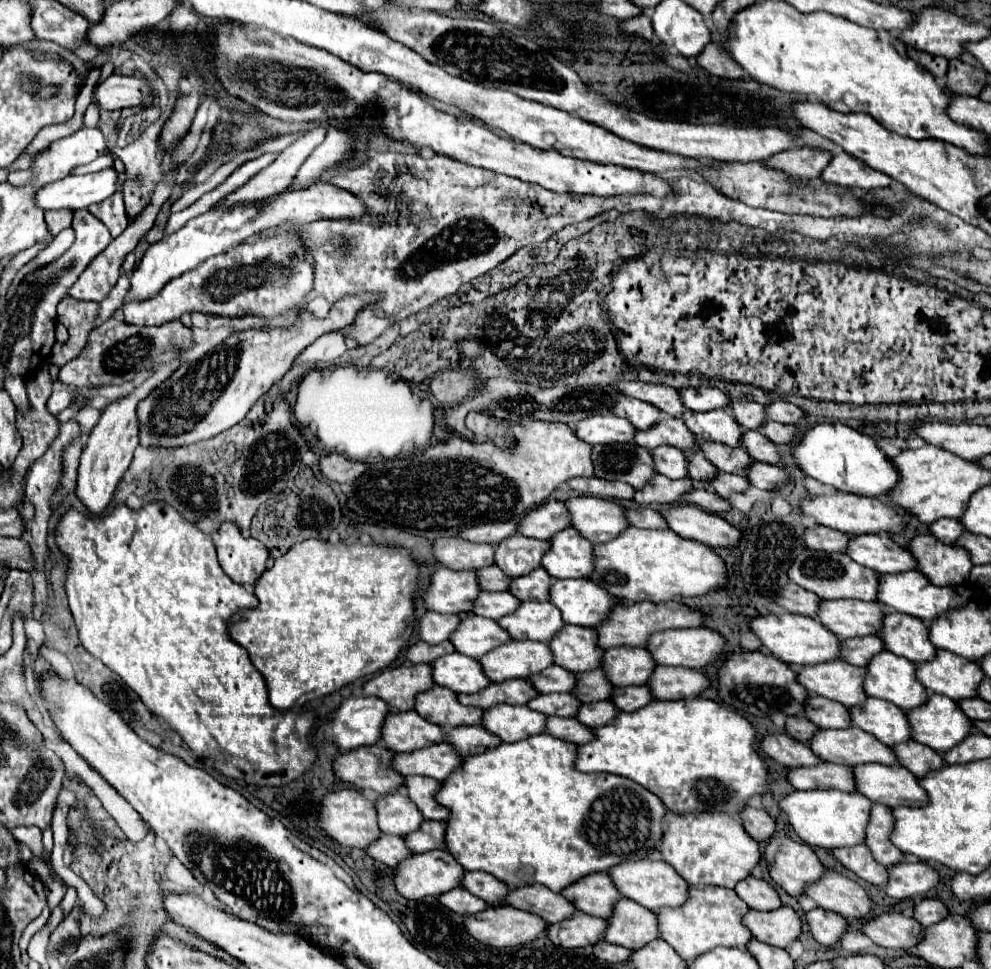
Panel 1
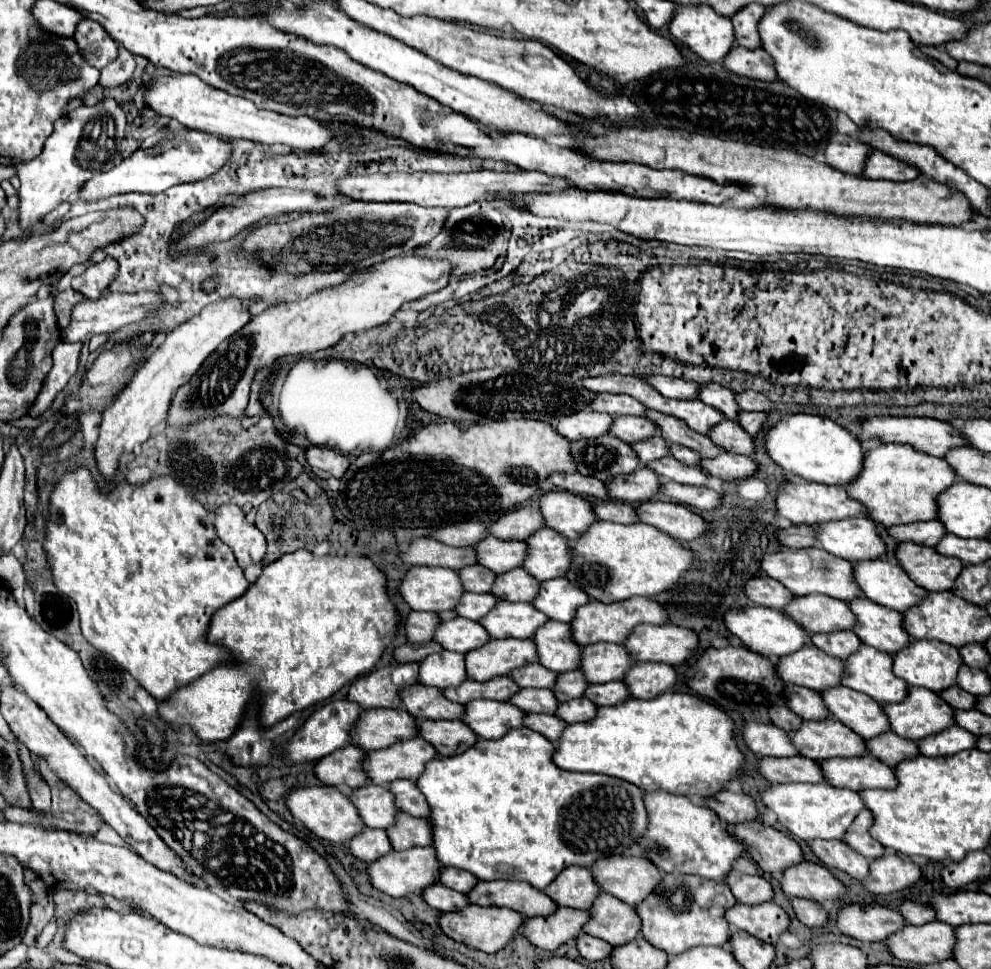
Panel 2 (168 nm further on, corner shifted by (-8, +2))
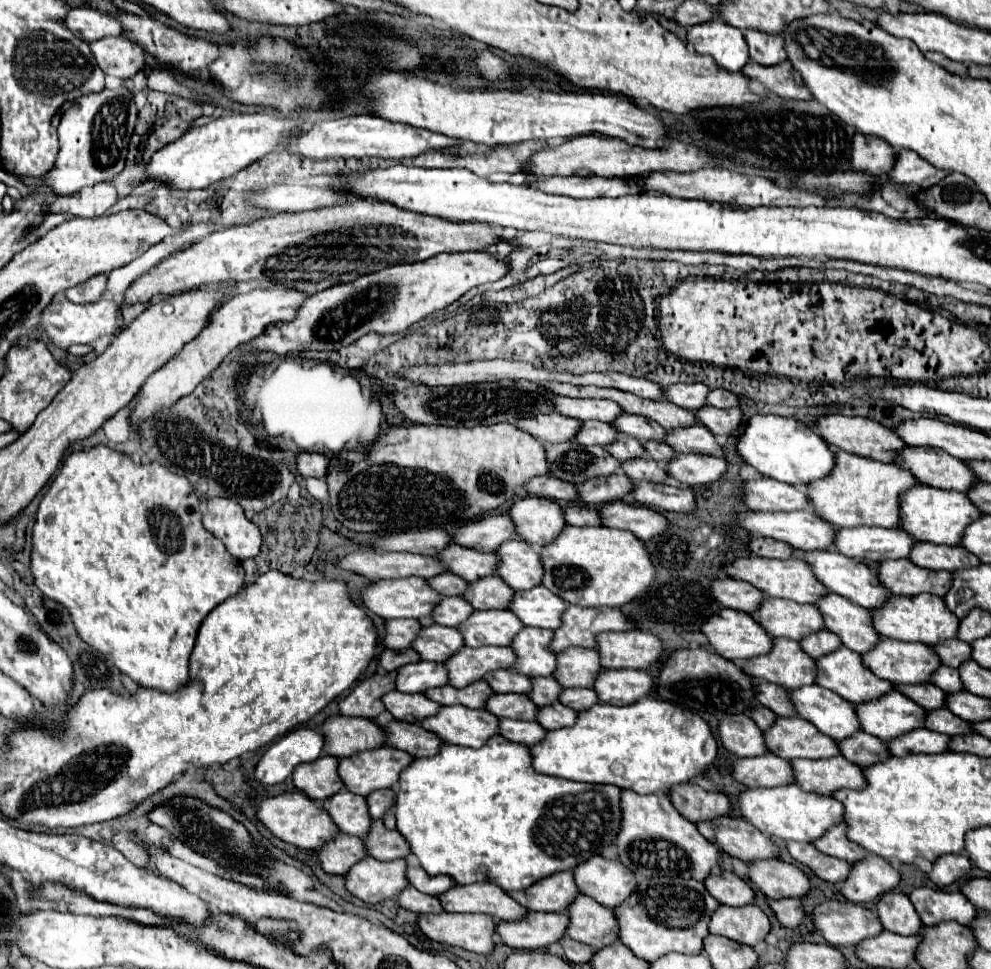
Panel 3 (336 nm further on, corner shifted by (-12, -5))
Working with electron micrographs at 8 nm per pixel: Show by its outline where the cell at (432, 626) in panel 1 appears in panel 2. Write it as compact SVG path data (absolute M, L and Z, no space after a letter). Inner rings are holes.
M411 611L405 619L405 631L409 641L413 643L429 643L437 631L437 625L441 623L437 613L427 611Z

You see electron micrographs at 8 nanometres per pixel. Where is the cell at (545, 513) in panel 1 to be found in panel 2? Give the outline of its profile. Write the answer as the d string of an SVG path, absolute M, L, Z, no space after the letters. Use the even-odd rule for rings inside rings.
M523 507L505 513L495 523L489 525L489 533L507 539L507 541L523 541L533 535L533 531L539 531L545 527L545 519L541 519L539 507Z

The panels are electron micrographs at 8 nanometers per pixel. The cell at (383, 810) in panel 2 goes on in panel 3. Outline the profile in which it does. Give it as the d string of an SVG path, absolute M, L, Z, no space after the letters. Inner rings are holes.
M341 790L339 794L333 794L331 798L323 800L321 808L331 816L339 832L359 838L363 838L369 832L371 818L367 814L367 804L363 796Z

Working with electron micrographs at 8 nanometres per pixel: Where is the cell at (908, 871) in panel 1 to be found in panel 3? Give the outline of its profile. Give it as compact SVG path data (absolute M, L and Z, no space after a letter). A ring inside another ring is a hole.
M867 854L863 860L851 864L851 872L841 884L841 894L855 904L873 902L899 884L899 872L887 860Z

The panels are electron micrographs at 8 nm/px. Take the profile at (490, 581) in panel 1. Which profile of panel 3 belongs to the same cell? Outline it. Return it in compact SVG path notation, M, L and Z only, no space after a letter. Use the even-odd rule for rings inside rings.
M437 574L437 578L427 580L433 590L437 590L441 596L461 596L467 588L467 582L455 574Z

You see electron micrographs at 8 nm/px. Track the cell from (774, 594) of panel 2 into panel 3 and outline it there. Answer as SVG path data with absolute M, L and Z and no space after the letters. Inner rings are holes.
M733 578L713 580L711 590L713 590L713 598L717 598L717 602L723 608L741 610L747 614L757 610L757 606L763 600L763 594L759 590L755 590L751 584L741 582L741 580L733 580Z

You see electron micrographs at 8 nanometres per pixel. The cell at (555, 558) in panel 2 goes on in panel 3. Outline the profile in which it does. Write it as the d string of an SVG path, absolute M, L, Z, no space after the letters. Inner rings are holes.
M521 538L503 542L499 550L495 550L495 556L499 560L495 576L499 576L513 590L529 590L541 584L543 566L539 562L539 554Z

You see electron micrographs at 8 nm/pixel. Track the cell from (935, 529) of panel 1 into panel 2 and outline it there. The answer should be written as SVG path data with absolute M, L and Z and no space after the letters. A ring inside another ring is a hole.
M917 521L909 525L897 525L891 527L889 533L899 541L913 541L919 545L935 547L941 537L945 537L945 525L941 521Z

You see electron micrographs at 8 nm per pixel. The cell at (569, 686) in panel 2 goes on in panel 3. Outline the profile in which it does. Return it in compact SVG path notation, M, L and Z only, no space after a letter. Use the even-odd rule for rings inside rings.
M541 676L541 678L531 678L531 682L533 682L533 690L529 690L529 698L533 704L549 706L549 704L559 700L561 684L555 682L555 678Z

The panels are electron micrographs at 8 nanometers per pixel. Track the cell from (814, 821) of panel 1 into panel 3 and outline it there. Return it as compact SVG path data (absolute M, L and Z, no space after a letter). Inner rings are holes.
M785 784L775 788L747 788L739 794L735 808L765 836L775 836L781 840L795 840L795 842L813 842L821 838L831 826L843 820L841 802L837 802L831 796L817 796L811 792L803 792L797 784Z

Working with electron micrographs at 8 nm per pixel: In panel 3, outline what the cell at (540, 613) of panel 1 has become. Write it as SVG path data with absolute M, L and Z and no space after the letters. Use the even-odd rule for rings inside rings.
M479 610L473 612L457 630L465 638L465 646L509 646L513 636L521 630L511 610Z

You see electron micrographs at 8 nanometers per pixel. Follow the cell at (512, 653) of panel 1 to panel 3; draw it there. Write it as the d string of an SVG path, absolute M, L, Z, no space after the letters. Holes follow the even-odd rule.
M463 646L463 650L457 650L457 654L453 654L453 658L445 660L445 668L449 674L449 684L461 688L481 680L487 672L511 668L513 662L515 662L515 652L509 646L503 648Z

